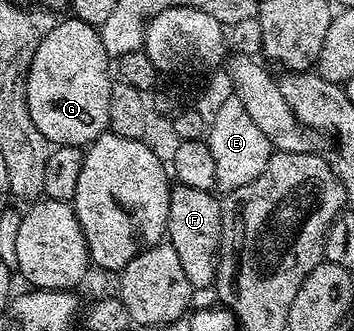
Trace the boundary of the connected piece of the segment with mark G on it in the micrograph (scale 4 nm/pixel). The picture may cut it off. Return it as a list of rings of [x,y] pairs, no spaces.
[[[80,17],[56,20],[53,31],[41,39],[27,76],[27,106],[37,131],[52,146],[86,147],[108,132],[109,91],[113,84],[113,61],[107,56],[100,30]]]

